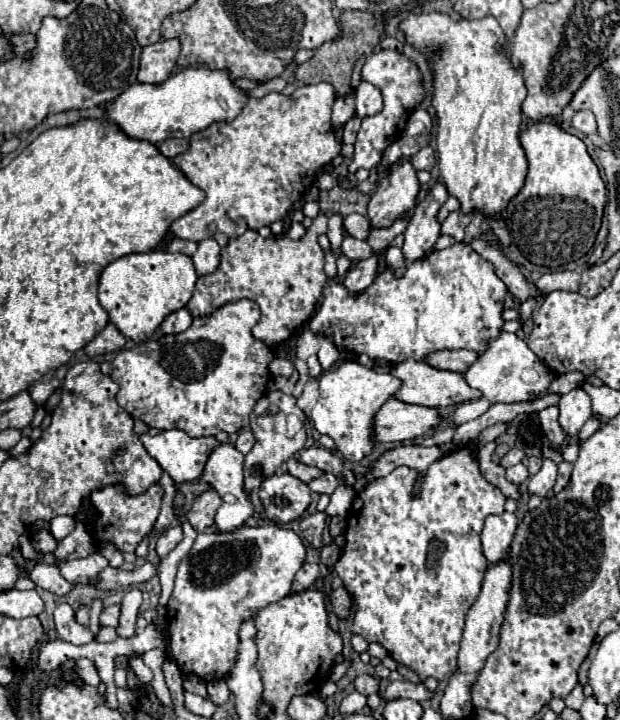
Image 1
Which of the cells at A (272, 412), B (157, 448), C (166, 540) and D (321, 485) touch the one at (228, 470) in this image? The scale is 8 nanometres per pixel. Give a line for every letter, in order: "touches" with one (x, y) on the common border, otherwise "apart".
A: touches (243, 475)
B: touches (205, 462)
C: apart
D: apart

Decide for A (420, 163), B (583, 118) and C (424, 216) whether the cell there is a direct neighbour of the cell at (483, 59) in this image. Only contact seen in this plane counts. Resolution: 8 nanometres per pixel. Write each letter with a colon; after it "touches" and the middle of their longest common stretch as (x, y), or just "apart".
A: touches (436, 158)
B: apart
C: touches (445, 186)

